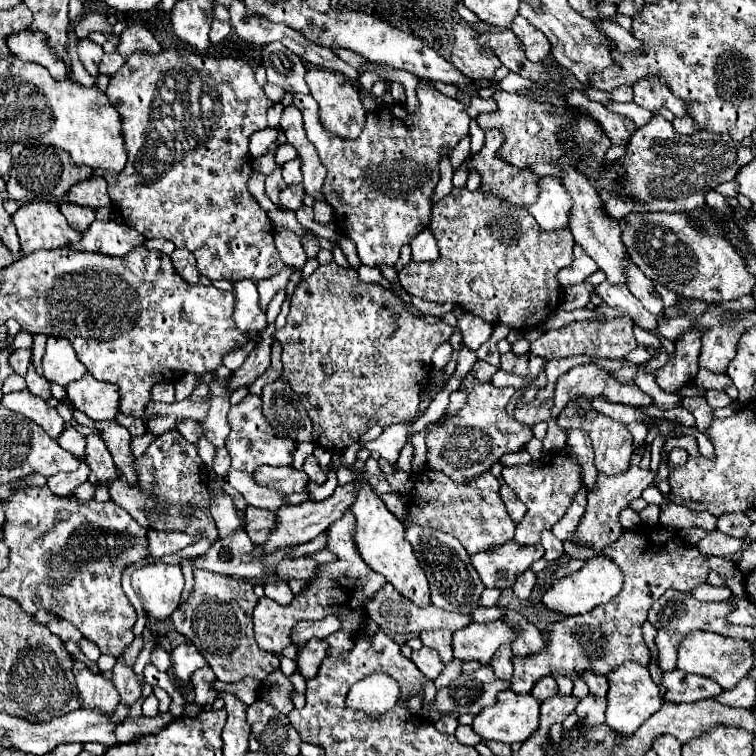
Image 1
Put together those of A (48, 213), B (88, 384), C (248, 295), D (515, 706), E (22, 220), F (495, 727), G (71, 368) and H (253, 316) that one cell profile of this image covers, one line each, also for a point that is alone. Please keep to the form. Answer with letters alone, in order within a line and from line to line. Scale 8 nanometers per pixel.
A E
B
C H
D F
G

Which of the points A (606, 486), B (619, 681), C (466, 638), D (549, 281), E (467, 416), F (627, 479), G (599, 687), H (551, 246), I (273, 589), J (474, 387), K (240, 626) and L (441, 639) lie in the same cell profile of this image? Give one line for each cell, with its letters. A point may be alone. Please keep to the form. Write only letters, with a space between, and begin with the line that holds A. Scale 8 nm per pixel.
A F
B
C
D H
E J
G
I
K
L

